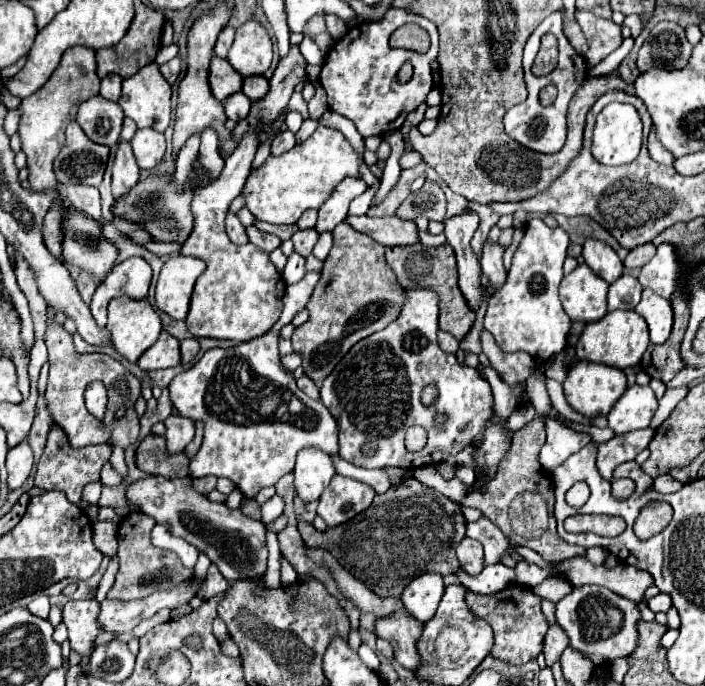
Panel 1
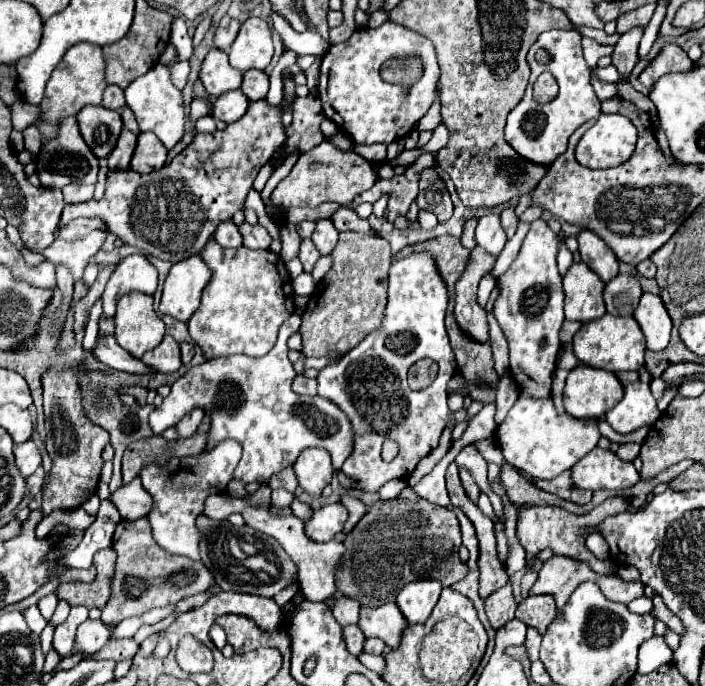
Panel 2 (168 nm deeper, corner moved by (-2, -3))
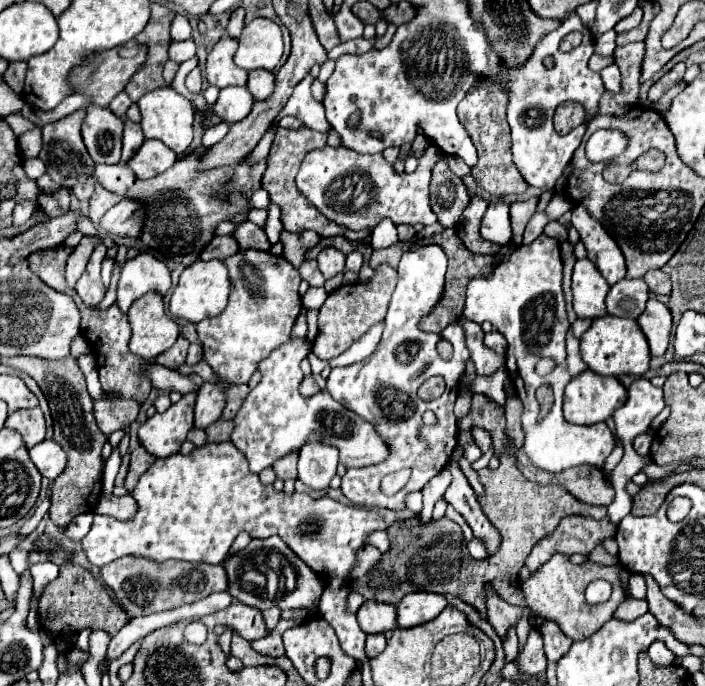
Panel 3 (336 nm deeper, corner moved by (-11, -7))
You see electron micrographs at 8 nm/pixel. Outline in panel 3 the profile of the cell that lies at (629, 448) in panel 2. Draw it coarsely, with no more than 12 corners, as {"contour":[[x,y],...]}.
{"contour":[[650,432],[636,436],[634,450],[646,456],[650,454]]}

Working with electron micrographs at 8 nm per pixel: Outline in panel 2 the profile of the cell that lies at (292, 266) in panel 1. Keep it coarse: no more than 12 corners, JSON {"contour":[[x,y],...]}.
{"contour":[[301,272],[291,280],[295,294],[309,296],[315,290],[311,274]]}

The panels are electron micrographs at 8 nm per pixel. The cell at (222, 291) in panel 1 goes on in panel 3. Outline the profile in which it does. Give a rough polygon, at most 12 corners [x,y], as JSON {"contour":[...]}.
{"contour":[[282,256],[224,260],[230,298],[198,328],[216,382],[194,426],[208,428],[226,390],[246,384],[290,340],[300,274]]}

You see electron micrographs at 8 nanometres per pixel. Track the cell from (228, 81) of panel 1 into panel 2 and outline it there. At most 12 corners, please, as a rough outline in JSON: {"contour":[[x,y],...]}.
{"contour":[[213,48],[201,66],[205,90],[215,98],[237,90],[243,72],[227,52]]}

